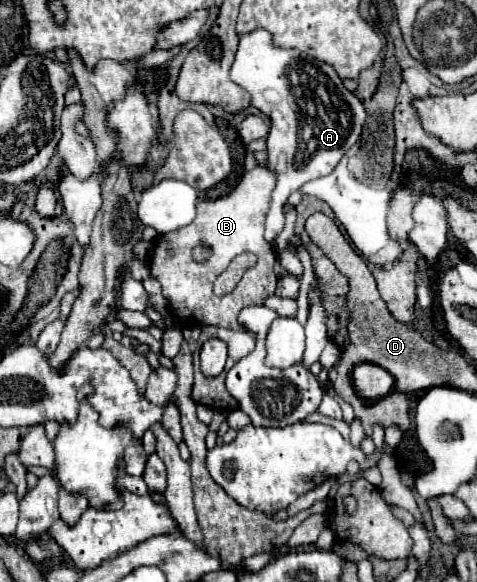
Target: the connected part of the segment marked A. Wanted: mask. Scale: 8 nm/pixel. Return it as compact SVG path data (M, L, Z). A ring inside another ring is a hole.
M256 29L240 37L240 45L230 67L230 79L244 87L252 95L252 105L258 107L272 121L270 133L266 137L266 151L268 151L268 169L276 173L276 187L272 191L272 203L266 215L266 233L264 233L264 239L272 241L284 227L284 203L288 195L298 191L306 181L328 175L338 165L342 155L360 139L366 111L362 101L356 99L356 95L342 85L342 79L328 63L322 63L298 49L276 47L272 41L272 33L266 29Z

